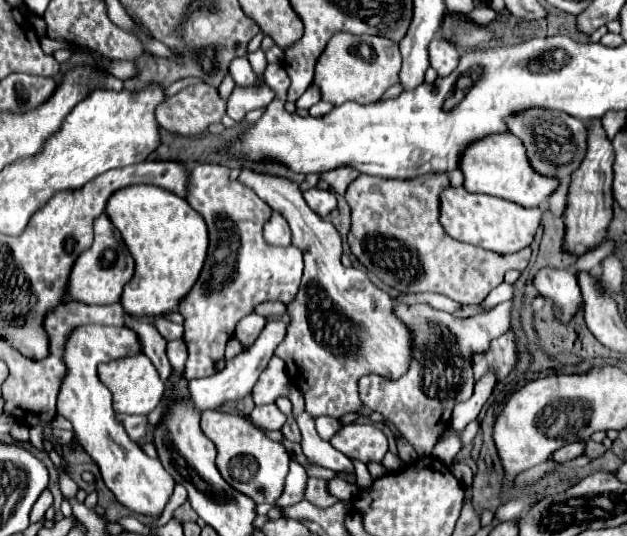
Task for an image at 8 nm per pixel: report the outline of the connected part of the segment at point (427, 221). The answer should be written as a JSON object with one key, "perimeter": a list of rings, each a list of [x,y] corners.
{"perimeter":[[[359,175],[353,179],[345,191],[345,199],[351,207],[351,231],[349,231],[349,247],[351,253],[381,281],[403,291],[403,293],[441,293],[451,297],[461,305],[477,305],[481,303],[489,291],[503,283],[503,275],[511,269],[523,271],[529,263],[531,249],[525,247],[511,255],[499,255],[471,243],[463,243],[445,233],[439,215],[441,215],[441,193],[449,187],[449,179],[445,177],[415,177],[413,181],[387,181],[373,175]]]}

